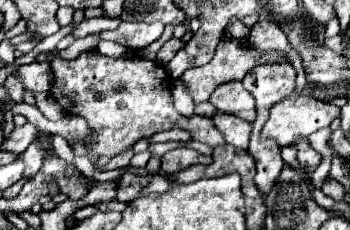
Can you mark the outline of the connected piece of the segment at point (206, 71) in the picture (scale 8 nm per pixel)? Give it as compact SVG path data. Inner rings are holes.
M236 40L220 42L214 58L204 66L186 70L182 80L186 82L194 102L206 102L216 86L230 80L242 80L244 74L254 66L256 54L258 52L254 48L238 46Z

